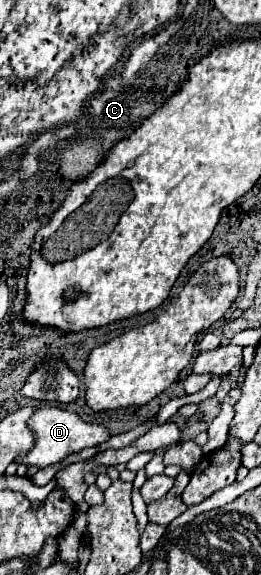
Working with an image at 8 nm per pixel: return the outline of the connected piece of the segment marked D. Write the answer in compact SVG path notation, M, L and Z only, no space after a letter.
M51 405L35 409L33 417L29 417L29 431L33 431L35 445L33 445L31 451L17 457L17 463L23 463L27 467L39 467L39 469L43 469L47 465L53 465L53 463L59 463L67 455L77 453L81 449L97 447L99 443L109 439L109 429L107 427L85 423L85 421L79 419L77 413L61 409L61 407L51 407Z

